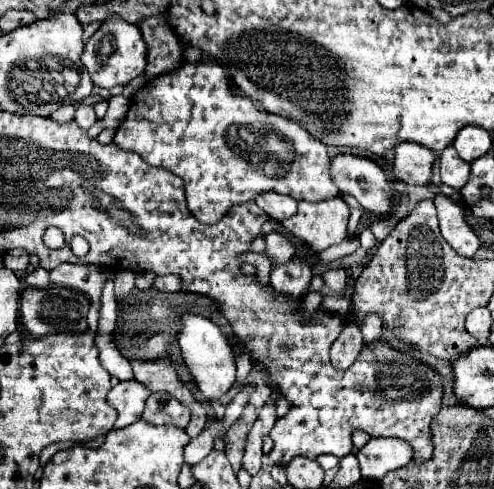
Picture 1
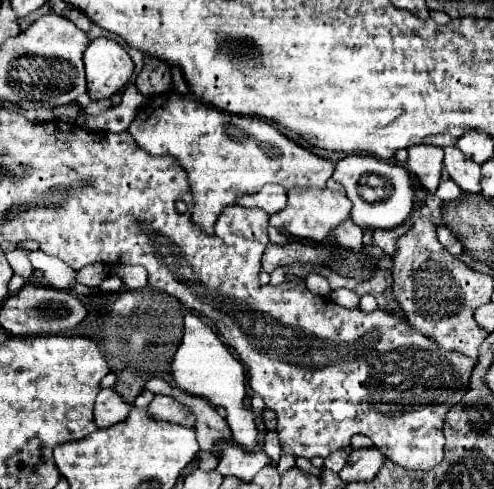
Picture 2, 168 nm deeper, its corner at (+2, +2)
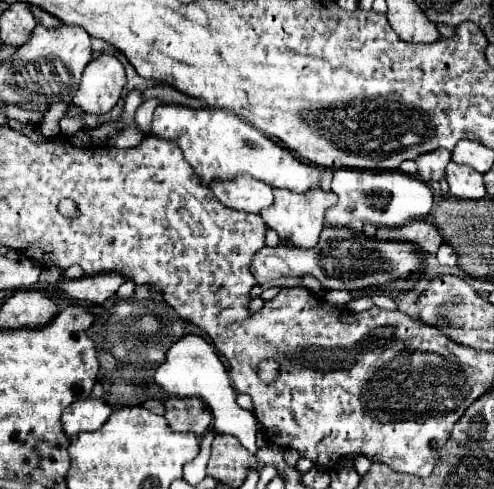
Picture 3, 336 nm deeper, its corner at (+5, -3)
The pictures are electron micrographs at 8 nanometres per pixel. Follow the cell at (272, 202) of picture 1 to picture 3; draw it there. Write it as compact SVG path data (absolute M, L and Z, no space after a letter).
M249 174L233 178L231 182L213 182L211 190L221 204L233 210L259 214L273 206L273 188L261 180L249 178Z

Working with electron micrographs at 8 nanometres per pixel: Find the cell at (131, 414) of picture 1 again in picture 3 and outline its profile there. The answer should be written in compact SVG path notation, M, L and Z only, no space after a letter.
M85 398L73 402L73 406L69 406L69 410L65 410L65 414L61 416L61 422L65 422L65 432L73 436L77 432L99 430L109 420L111 414L113 414L111 406L105 404L103 400Z

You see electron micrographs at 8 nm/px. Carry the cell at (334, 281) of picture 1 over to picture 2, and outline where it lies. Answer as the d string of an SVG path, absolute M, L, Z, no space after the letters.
M310 273L308 277L306 277L306 287L314 293L314 295L320 295L320 297L328 297L330 295L330 285L328 285L328 281L322 277L322 275L318 275L318 273Z

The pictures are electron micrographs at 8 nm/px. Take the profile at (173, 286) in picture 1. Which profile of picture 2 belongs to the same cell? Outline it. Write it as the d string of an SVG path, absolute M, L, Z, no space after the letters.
M120 265L116 273L122 277L126 287L144 287L144 285L148 285L148 275L146 275L144 267L126 267L126 265Z

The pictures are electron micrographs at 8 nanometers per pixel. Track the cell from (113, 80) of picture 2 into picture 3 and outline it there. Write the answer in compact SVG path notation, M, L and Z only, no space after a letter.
M99 54L83 70L81 86L79 86L73 102L81 110L85 110L89 114L107 114L117 104L117 100L121 98L121 92L123 92L125 82L127 80L125 80L125 68L123 68L123 64L113 54Z

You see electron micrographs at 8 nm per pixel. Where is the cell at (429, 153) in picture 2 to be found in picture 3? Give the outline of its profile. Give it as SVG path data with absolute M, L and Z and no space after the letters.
M433 150L427 154L417 156L417 176L423 182L431 182L431 180L441 180L445 176L445 166L451 160L451 152L449 150Z

